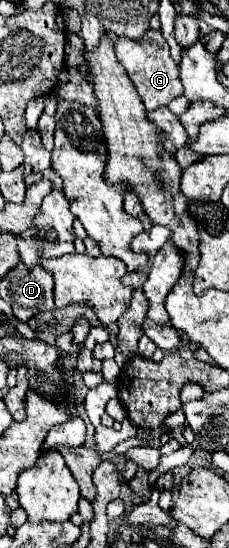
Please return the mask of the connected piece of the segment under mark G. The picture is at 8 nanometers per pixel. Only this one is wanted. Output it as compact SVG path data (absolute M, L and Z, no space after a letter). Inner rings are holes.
M160 29L148 30L140 40L120 36L114 42L114 50L116 50L116 56L118 56L120 64L126 68L128 78L136 86L136 90L138 90L138 94L140 94L148 112L156 110L160 106L168 106L170 100L174 100L176 96L182 94L184 88L180 84L180 68L172 60L170 47L168 47Z

